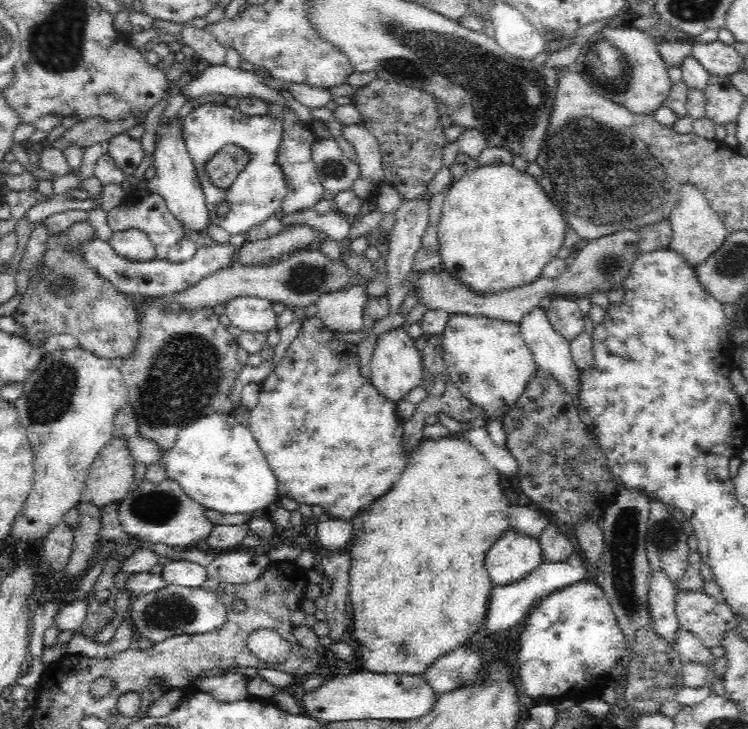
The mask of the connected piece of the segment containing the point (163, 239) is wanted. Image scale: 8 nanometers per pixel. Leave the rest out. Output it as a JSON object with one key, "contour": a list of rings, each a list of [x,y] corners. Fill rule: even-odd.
{"contour":[[[152,193],[143,199],[139,199],[134,194],[127,194],[125,201],[130,204],[128,208],[121,207],[121,203],[112,210],[104,213],[112,232],[125,231],[131,228],[137,228],[145,232],[155,247],[156,259],[167,260],[167,253],[170,251],[170,248],[173,248],[178,241],[184,239],[185,234],[182,224],[170,212],[165,200],[159,194]]]}

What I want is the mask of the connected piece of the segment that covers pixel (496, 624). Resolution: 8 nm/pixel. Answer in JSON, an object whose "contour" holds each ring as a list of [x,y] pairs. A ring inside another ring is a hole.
{"contour":[[[575,550],[565,561],[543,562],[517,583],[506,586],[493,586],[488,599],[485,623],[483,624],[486,636],[490,638],[490,636],[496,636],[496,634],[500,634],[500,632],[504,632],[508,628],[514,628],[536,606],[538,600],[569,584],[586,580],[587,573],[588,564],[580,553]]]}

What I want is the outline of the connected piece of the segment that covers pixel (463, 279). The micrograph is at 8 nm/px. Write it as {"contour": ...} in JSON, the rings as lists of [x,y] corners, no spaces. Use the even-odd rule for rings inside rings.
{"contour":[[[496,163],[492,165],[480,165],[475,169],[468,169],[466,173],[459,180],[454,182],[449,188],[445,200],[442,204],[441,216],[438,222],[438,243],[439,252],[442,258],[438,264],[442,265],[442,270],[445,270],[447,274],[456,278],[463,286],[466,286],[470,291],[474,291],[479,295],[487,295],[493,292],[508,291],[512,288],[522,288],[526,284],[530,284],[534,280],[541,277],[542,270],[549,264],[558,252],[562,249],[562,245],[565,239],[565,222],[564,216],[560,214],[558,208],[554,208],[544,190],[540,188],[540,184],[534,180],[534,177],[526,171],[521,172],[513,165],[505,163]]]}

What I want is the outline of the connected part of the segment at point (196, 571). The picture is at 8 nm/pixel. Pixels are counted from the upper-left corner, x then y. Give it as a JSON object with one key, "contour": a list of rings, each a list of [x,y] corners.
{"contour":[[[164,561],[160,573],[168,585],[198,588],[206,582],[206,567],[191,561]]]}

